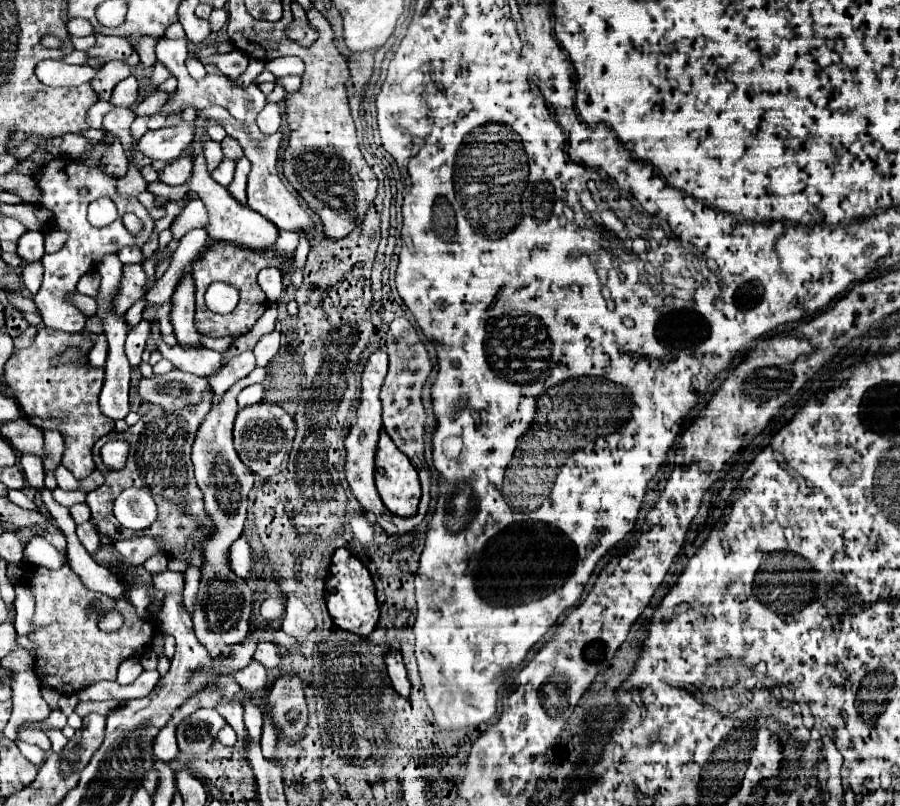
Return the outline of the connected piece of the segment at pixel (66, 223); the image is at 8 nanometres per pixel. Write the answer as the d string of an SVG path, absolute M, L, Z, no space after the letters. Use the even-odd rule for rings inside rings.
M54 157L54 161L44 163L38 173L34 173L36 185L40 189L40 207L48 209L52 213L52 221L50 225L58 231L64 231L68 235L64 247L56 253L46 253L42 257L42 265L44 265L44 281L40 291L34 297L34 303L38 305L38 311L42 315L42 321L46 327L52 329L60 329L60 331L68 331L68 333L80 333L84 329L84 317L82 313L70 305L66 299L66 293L76 291L76 283L82 275L86 275L88 271L94 271L102 259L110 253L120 253L122 247L142 247L150 241L152 233L154 233L154 219L150 217L150 211L138 201L138 197L122 197L116 189L116 177L108 175L102 167L98 165L86 165L82 161L74 161L74 159L64 159L64 157ZM80 189L88 189L88 195L82 195ZM98 197L108 197L116 203L118 207L118 219L102 229L90 225L90 221L86 219L86 211L88 205L98 199ZM124 213L134 213L136 217L142 219L144 223L144 231L140 237L132 237L124 225L122 225L122 215Z

